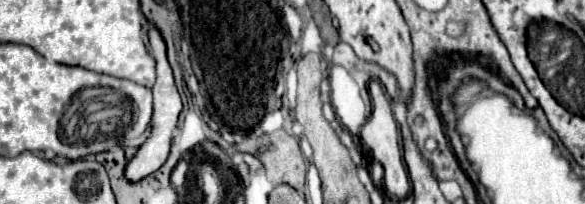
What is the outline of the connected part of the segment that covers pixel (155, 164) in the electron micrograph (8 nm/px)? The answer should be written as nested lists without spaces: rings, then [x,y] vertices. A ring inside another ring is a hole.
[[[149,23],[149,41],[151,41],[151,51],[153,55],[157,57],[157,81],[153,85],[153,121],[151,121],[151,135],[145,139],[145,143],[137,149],[135,157],[127,163],[125,167],[125,179],[129,183],[137,183],[145,177],[149,177],[151,173],[155,173],[157,169],[161,169],[161,165],[167,161],[169,157],[169,151],[171,151],[171,137],[173,137],[173,131],[177,127],[177,119],[179,119],[179,113],[183,109],[183,103],[181,103],[181,97],[177,93],[177,87],[175,87],[175,79],[173,79],[173,71],[169,67],[169,61],[167,61],[167,53],[165,53],[165,39],[161,37],[159,29]]]

